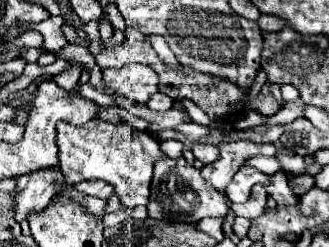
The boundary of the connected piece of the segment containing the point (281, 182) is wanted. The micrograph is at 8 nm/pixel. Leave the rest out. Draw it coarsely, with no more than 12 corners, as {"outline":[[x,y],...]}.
{"outline":[[272,174],[266,192],[278,204],[296,204],[298,198],[286,190],[286,176]]}

